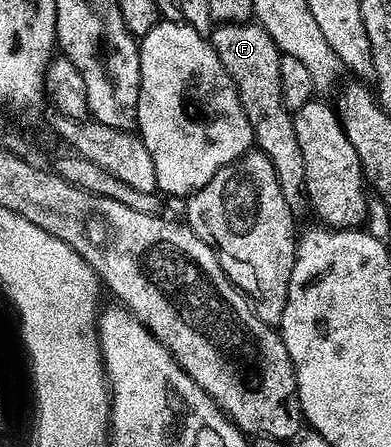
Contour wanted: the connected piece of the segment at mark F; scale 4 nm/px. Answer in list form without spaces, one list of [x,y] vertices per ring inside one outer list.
[[[230,21],[220,23],[213,28],[210,40],[216,60],[222,63],[222,67],[230,75],[232,86],[238,91],[240,109],[246,115],[250,126],[251,136],[254,138],[254,145],[261,153],[265,153],[274,163],[274,169],[278,175],[278,181],[282,187],[282,195],[290,207],[293,215],[308,213],[308,194],[304,192],[304,180],[306,179],[306,163],[302,163],[302,147],[298,147],[298,135],[294,131],[292,122],[293,114],[282,103],[281,79],[279,78],[278,63],[282,56],[280,49],[274,43],[274,39],[258,23],[245,23],[242,21]]]

